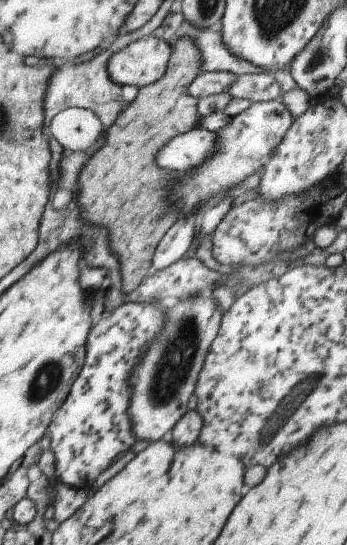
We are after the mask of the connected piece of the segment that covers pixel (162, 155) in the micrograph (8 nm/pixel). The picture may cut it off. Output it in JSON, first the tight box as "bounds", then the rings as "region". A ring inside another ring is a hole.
{"bounds":[156,126,216,174],"region":[[[198,126],[162,146],[162,150],[156,154],[156,164],[178,174],[198,170],[198,166],[202,166],[202,162],[214,154],[214,144],[216,132]]]}

